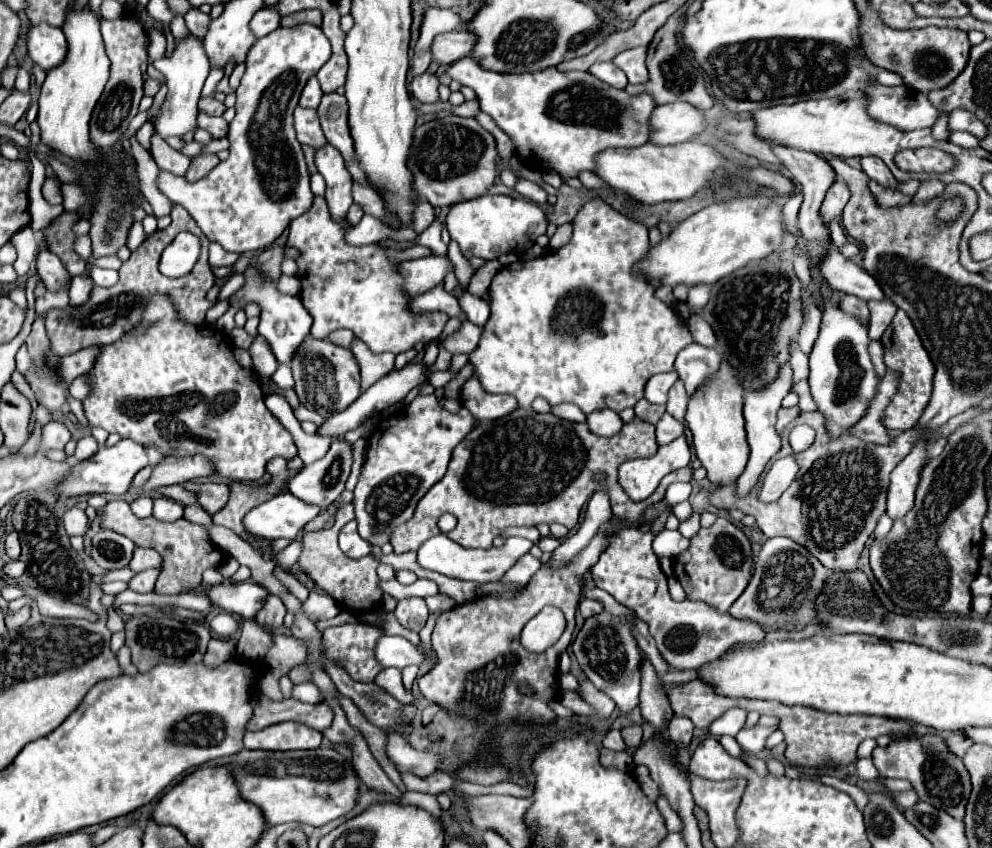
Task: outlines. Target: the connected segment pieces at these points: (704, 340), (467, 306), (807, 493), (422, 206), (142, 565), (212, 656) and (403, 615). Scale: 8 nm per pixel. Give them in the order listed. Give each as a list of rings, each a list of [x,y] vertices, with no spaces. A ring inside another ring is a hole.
[[[694,314],[690,318],[688,330],[690,330],[694,342],[698,342],[702,346],[714,346],[716,344],[716,338],[714,338],[714,332],[710,330],[710,324],[700,314]]]
[[[464,292],[458,300],[460,300],[460,306],[468,314],[468,320],[472,324],[478,324],[478,326],[486,324],[486,320],[490,318],[490,308],[482,298],[474,298],[474,294]]]
[[[800,414],[794,422],[790,422],[790,426],[786,426],[786,430],[782,430],[782,448],[774,456],[776,460],[792,454],[800,466],[796,480],[788,488],[788,498],[782,496],[772,504],[762,504],[758,502],[761,485],[756,485],[746,498],[739,498],[738,494],[734,494],[736,484],[728,484],[716,486],[714,492],[710,492],[710,504],[720,510],[739,509],[744,514],[754,516],[758,528],[768,538],[792,538],[794,542],[806,546],[826,568],[854,570],[866,540],[876,528],[878,518],[886,512],[886,486],[890,472],[910,454],[918,438],[922,438],[922,432],[912,428],[896,436],[890,446],[866,444],[850,436],[850,432],[846,432],[842,438],[832,440],[826,434],[822,414]],[[798,424],[810,424],[816,430],[816,440],[808,450],[794,454],[788,444],[788,432]]]
[[[416,200],[416,202],[414,202],[414,212],[412,212],[412,226],[414,226],[414,230],[420,234],[420,232],[426,230],[434,220],[436,220],[434,208],[432,208],[428,202]]]
[[[136,548],[134,550],[134,556],[130,560],[130,568],[134,572],[156,568],[160,564],[162,564],[162,556],[156,550],[150,550],[150,548]]]
[[[212,638],[212,640],[208,642],[208,650],[206,650],[206,654],[204,654],[204,662],[206,662],[208,666],[218,666],[220,662],[232,658],[234,650],[236,650],[234,640]]]
[[[404,598],[398,602],[392,614],[404,628],[414,632],[420,632],[428,620],[428,608],[424,598]]]

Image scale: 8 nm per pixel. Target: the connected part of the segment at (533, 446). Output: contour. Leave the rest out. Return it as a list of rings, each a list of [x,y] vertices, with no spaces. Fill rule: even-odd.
[[[518,408],[498,420],[482,420],[462,442],[454,448],[446,476],[428,490],[418,502],[414,516],[392,530],[390,544],[394,552],[418,550],[424,540],[440,532],[438,518],[444,512],[456,516],[458,524],[448,538],[460,546],[490,548],[492,540],[508,526],[538,526],[538,524],[564,524],[574,528],[580,510],[594,492],[606,490],[616,516],[638,522],[648,504],[664,498],[672,482],[690,482],[692,468],[685,467],[662,478],[656,488],[656,498],[634,502],[618,484],[618,466],[624,460],[646,458],[657,452],[654,424],[638,416],[624,424],[622,432],[612,438],[594,436],[586,424],[576,424],[548,414],[538,414],[532,408]],[[594,472],[606,472],[604,482],[594,482]]]

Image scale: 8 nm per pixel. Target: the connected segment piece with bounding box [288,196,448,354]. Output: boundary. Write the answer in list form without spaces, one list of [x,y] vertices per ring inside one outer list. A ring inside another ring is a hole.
[[[316,196],[310,210],[290,222],[288,246],[300,254],[296,258],[296,276],[302,282],[300,300],[312,314],[312,336],[326,338],[330,332],[348,328],[352,330],[374,354],[392,352],[400,354],[414,348],[416,342],[438,340],[442,328],[448,322],[444,312],[416,312],[410,308],[414,300],[410,294],[402,294],[402,282],[398,282],[398,264],[386,254],[380,244],[350,246],[346,232],[350,230],[348,218],[342,222],[330,218],[324,196]]]

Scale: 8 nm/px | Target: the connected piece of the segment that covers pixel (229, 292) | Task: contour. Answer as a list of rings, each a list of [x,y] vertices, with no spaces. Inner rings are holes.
[[[234,274],[234,276],[222,286],[220,298],[230,298],[230,296],[234,296],[234,294],[242,288],[242,284],[244,284],[244,276],[242,276],[242,274]]]

